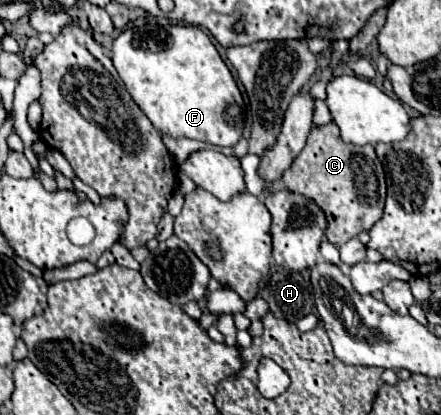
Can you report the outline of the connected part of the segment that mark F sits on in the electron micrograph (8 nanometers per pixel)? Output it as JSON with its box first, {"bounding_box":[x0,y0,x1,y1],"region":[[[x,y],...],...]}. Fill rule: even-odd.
{"bounding_box":[112,16,244,146],"region":[[[148,16],[146,22],[124,30],[112,48],[112,62],[120,74],[132,100],[146,112],[150,122],[162,134],[172,138],[192,138],[216,146],[234,146],[244,132],[244,100],[232,78],[228,66],[220,58],[212,40],[198,26],[182,24],[158,24],[156,18]]]}

